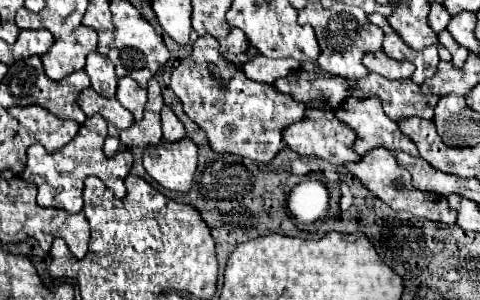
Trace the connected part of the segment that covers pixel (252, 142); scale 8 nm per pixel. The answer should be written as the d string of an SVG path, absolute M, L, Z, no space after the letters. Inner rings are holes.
M209 34L199 36L193 42L193 50L189 58L175 68L175 72L171 74L171 90L181 100L185 114L207 134L211 150L219 154L239 154L255 162L269 162L283 148L287 148L287 144L283 142L283 130L291 126L293 122L299 122L305 118L305 106L301 102L295 102L291 96L281 94L279 90L267 84L249 80L231 62L225 62L223 56L219 54L219 42Z

